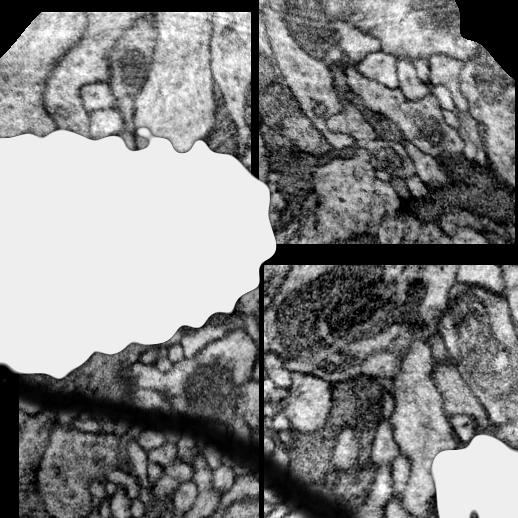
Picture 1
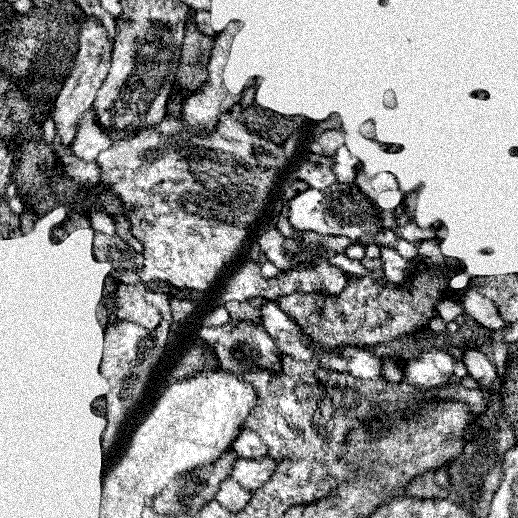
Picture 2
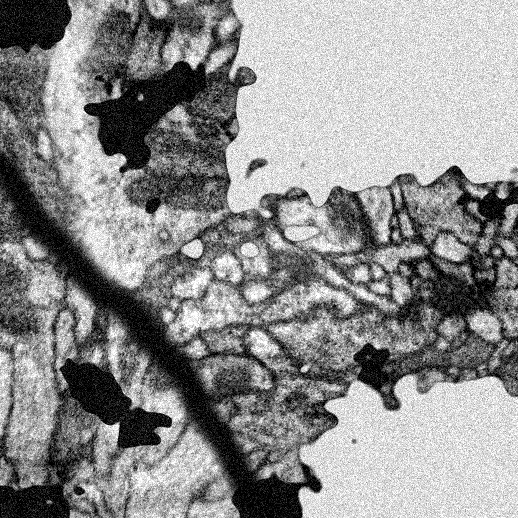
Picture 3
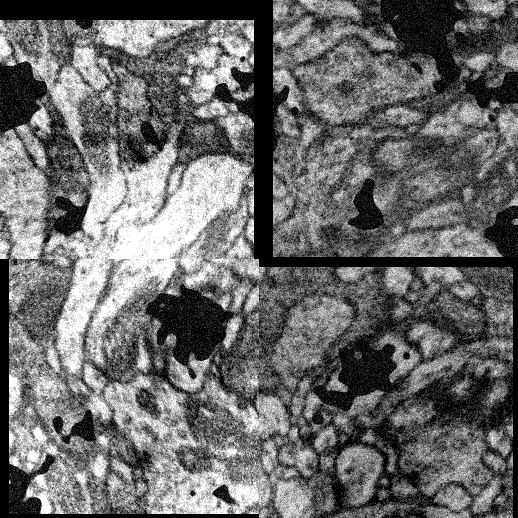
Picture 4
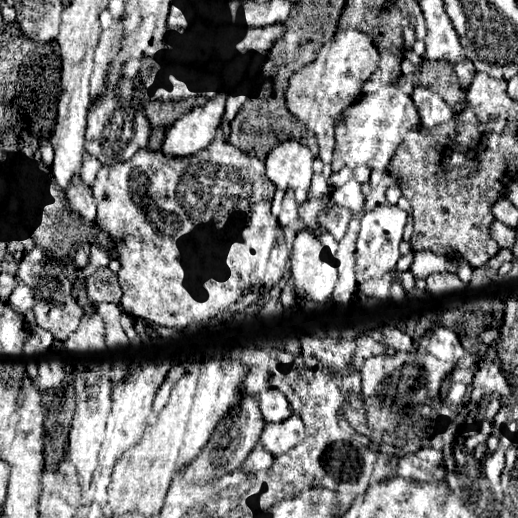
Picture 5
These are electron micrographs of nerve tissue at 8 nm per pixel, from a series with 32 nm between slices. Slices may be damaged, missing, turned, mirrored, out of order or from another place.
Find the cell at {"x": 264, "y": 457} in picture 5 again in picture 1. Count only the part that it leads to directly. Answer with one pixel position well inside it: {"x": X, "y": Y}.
{"x": 95, "y": 95}

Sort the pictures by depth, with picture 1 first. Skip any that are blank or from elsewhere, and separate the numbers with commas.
1, 2, 3, 4, 5

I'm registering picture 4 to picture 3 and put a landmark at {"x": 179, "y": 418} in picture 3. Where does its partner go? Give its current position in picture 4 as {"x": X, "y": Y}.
{"x": 161, "y": 188}

